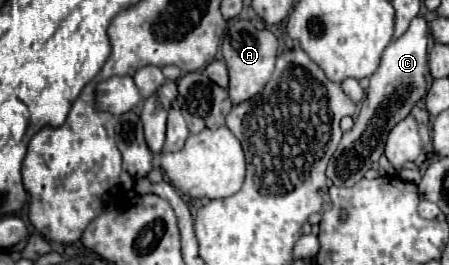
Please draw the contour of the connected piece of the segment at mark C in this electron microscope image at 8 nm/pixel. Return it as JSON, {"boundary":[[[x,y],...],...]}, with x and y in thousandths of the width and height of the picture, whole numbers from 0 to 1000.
{"boundary":[[[922,64],[909,117],[878,147],[851,200],[846,253],[824,291],[820,351],[806,381],[806,411],[797,449],[788,457],[788,479],[766,502],[744,592],[731,615],[731,675],[735,691],[753,706],[784,706],[797,691],[815,645],[846,600],[855,577],[860,517],[869,487],[904,449],[913,419],[927,404],[927,389],[949,366],[953,351],[953,147],[958,147],[958,102],[944,64]]]}

